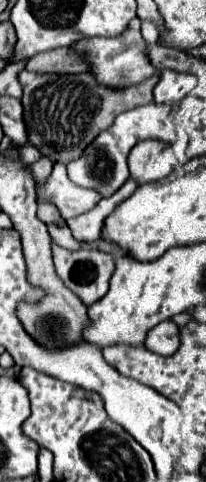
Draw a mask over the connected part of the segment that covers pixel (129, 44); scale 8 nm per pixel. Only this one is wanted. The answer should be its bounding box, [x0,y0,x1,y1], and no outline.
[72,18,154,88]

